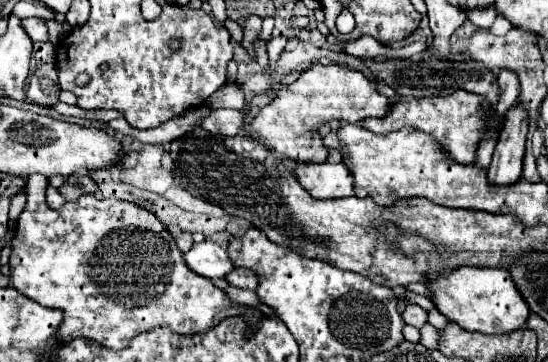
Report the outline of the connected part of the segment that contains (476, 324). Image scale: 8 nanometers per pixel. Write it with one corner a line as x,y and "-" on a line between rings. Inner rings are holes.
459,267
457,271
449,271
449,275
445,275
445,279
433,279
433,283
429,283
429,287
433,291
433,303
437,305
437,309
449,321
459,323
467,331
479,331
479,333
511,333
511,331
517,331
517,329
525,327
525,323
529,319
529,313
531,313
527,301
523,299
521,291
517,289
517,285
511,279
511,273
507,269

